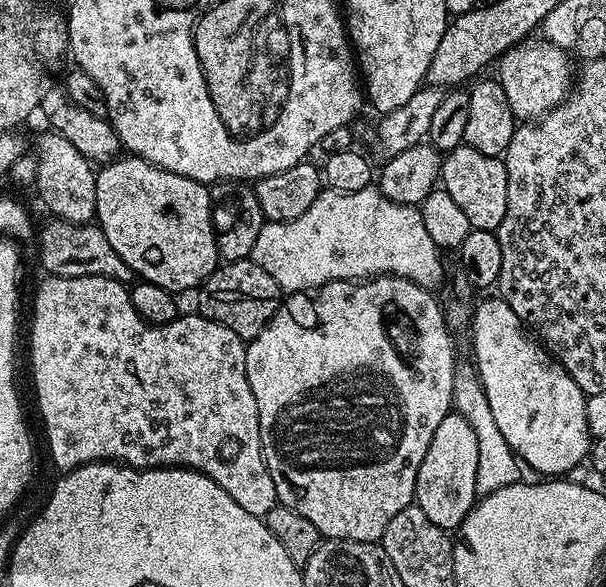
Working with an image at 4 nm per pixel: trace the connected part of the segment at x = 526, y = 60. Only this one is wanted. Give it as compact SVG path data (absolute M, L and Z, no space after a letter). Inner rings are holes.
M542 36L528 37L505 51L503 57L497 62L497 67L499 66L497 80L501 84L501 88L505 88L505 100L509 100L509 108L513 112L513 116L517 120L538 120L553 108L560 106L570 94L573 85L571 62L573 62L572 55L559 46L554 46Z

